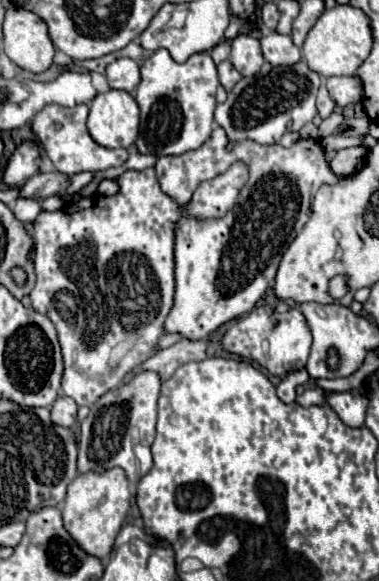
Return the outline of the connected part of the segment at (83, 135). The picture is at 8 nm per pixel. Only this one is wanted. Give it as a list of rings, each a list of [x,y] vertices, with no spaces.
[[[44,105],[34,119],[30,121],[30,131],[46,151],[48,159],[54,163],[54,167],[66,175],[76,175],[82,171],[100,171],[108,167],[120,167],[128,161],[126,149],[108,149],[98,145],[88,129],[86,129],[86,117],[88,117],[88,105],[74,105],[74,107],[62,107],[62,105]]]

